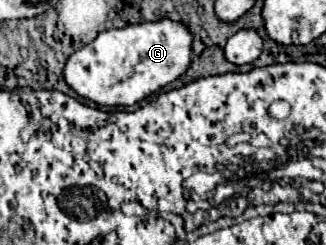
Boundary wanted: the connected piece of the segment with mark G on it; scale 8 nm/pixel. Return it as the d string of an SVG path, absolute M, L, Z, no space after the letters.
M170 18L104 30L96 40L68 58L64 78L80 96L100 106L132 106L188 70L192 38L184 22L174 22Z

